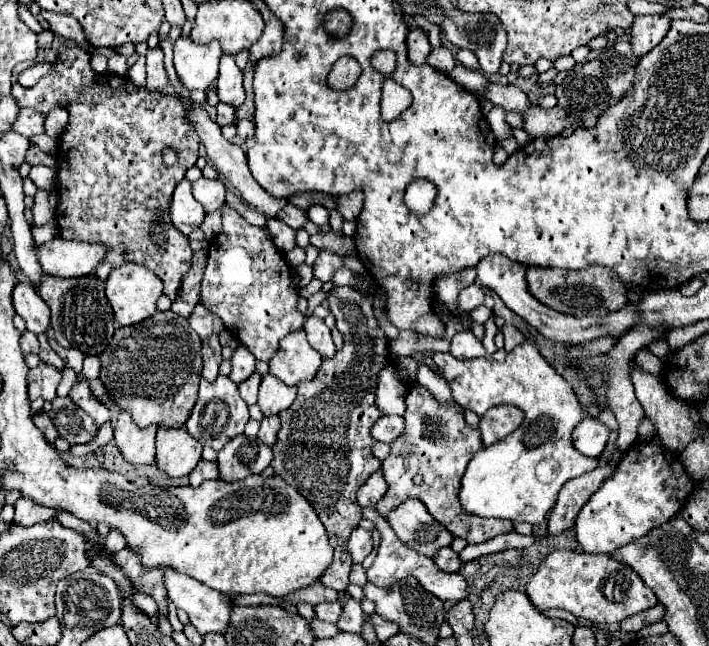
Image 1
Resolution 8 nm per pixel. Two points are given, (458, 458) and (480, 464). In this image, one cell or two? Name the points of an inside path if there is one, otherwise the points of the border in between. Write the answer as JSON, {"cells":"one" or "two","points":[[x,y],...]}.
{"cells":"two","points":[[484,446],[484,449],[481,449],[469,461],[469,466],[463,475],[463,479],[461,479],[460,500]]}

